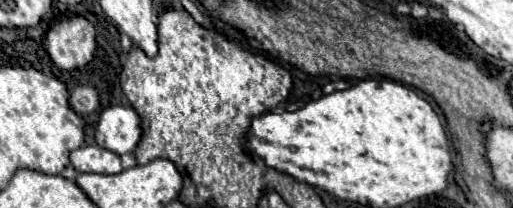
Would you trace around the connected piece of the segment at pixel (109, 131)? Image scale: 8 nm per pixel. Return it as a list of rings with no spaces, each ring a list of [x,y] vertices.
[[[108,107],[100,113],[96,127],[96,143],[112,149],[116,155],[134,153],[142,141],[142,119],[132,107]]]

